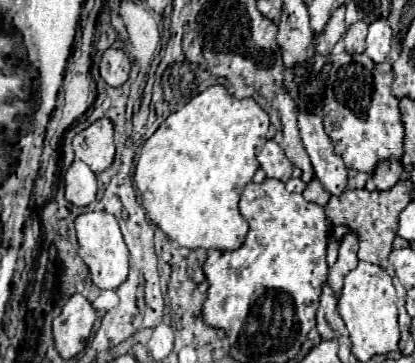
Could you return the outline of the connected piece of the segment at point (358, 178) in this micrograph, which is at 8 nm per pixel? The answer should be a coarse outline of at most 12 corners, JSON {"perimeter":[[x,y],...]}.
{"perimeter":[[349,170],[347,190],[361,190],[369,178]]}

